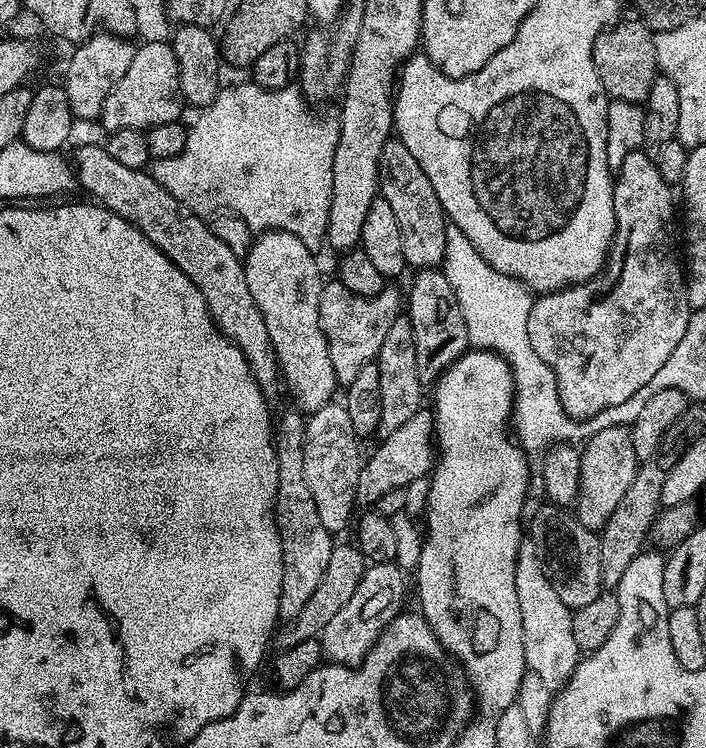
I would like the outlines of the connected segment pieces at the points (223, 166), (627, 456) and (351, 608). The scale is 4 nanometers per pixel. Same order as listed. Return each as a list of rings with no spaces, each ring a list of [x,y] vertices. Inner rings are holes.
[[[254,82],[247,83],[236,84],[233,88],[221,87],[220,92],[214,98],[214,102],[210,102],[208,107],[197,115],[200,117],[193,124],[190,124],[184,152],[174,158],[162,158],[155,161],[150,168],[152,176],[166,190],[170,190],[170,194],[174,194],[174,198],[178,198],[178,202],[182,202],[190,211],[201,218],[211,217],[223,210],[225,213],[241,216],[253,233],[263,234],[269,230],[289,232],[301,240],[307,248],[319,249],[319,244],[323,245],[325,243],[328,234],[328,215],[330,214],[332,183],[334,182],[334,152],[340,137],[339,123],[335,119],[316,120],[315,114],[308,109],[309,101],[299,87],[289,86],[278,90],[270,90],[269,88],[259,88]]]
[[[610,426],[598,430],[583,441],[580,453],[580,496],[574,505],[574,515],[582,522],[582,526],[594,533],[599,533],[606,526],[610,514],[614,514],[614,506],[622,502],[630,482],[634,482],[637,467],[631,427]]]
[[[395,563],[372,564],[365,567],[364,577],[362,582],[358,582],[358,590],[354,594],[354,598],[350,598],[350,602],[346,602],[346,606],[342,606],[342,610],[338,610],[338,614],[334,614],[334,618],[330,618],[330,622],[326,622],[326,626],[320,631],[318,639],[320,649],[324,651],[325,661],[334,664],[359,666],[367,659],[368,651],[375,647],[376,640],[384,633],[384,628],[392,620],[395,620],[405,607],[403,575],[405,576],[405,573]]]

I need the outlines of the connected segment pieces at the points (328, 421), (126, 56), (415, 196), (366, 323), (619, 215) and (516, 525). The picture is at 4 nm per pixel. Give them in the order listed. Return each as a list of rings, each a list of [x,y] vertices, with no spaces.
[[[333,402],[311,413],[305,421],[303,469],[306,482],[314,497],[318,518],[328,532],[339,534],[353,519],[356,508],[358,477],[364,461],[360,454],[361,441],[343,403]]]
[[[100,30],[90,39],[77,43],[73,47],[76,49],[68,60],[68,73],[65,74],[64,80],[62,79],[62,86],[68,95],[72,115],[77,121],[95,121],[99,117],[110,90],[118,86],[122,74],[126,74],[130,62],[134,62],[137,45],[132,43],[131,39]]]
[[[390,138],[382,150],[378,192],[382,199],[390,202],[390,210],[394,210],[394,218],[398,218],[405,265],[412,270],[439,269],[450,239],[450,221],[444,214],[442,202],[438,202],[430,178],[426,178],[426,170],[418,166],[418,158],[406,150],[399,138]]]
[[[325,283],[320,289],[320,327],[328,340],[330,362],[334,362],[337,381],[347,386],[358,377],[359,371],[375,361],[390,326],[402,312],[402,292],[392,286],[385,286],[377,296],[359,296],[345,284]]]
[[[644,150],[628,154],[626,160],[618,171],[612,193],[614,194],[614,214],[616,215],[616,234],[612,237],[612,247],[606,257],[606,263],[598,276],[584,284],[574,284],[570,288],[562,288],[559,292],[549,292],[541,295],[533,303],[526,330],[528,331],[528,345],[534,349],[542,362],[550,366],[557,378],[557,388],[560,391],[561,404],[564,413],[576,420],[586,421],[607,407],[618,406],[626,402],[632,395],[637,394],[642,386],[646,385],[661,370],[663,363],[673,353],[674,348],[681,341],[686,331],[687,320],[690,313],[688,306],[688,289],[686,287],[685,269],[680,269],[680,260],[672,256],[672,244],[668,241],[668,223],[672,220],[672,192],[673,189],[658,174],[658,166],[651,155],[647,156]]]
[[[469,350],[453,362],[442,373],[434,385],[436,391],[436,408],[434,407],[434,436],[438,441],[438,463],[430,473],[428,484],[428,505],[424,508],[424,516],[428,519],[428,528],[423,529],[424,545],[422,558],[414,570],[416,576],[416,592],[420,595],[418,611],[425,622],[434,630],[438,642],[452,655],[464,670],[468,683],[472,686],[475,703],[484,712],[498,714],[506,710],[506,706],[516,703],[516,695],[522,686],[522,678],[528,667],[522,646],[522,610],[518,610],[518,586],[514,584],[516,554],[520,550],[526,532],[520,529],[520,519],[524,516],[524,499],[528,496],[528,460],[524,448],[510,435],[510,421],[513,411],[513,383],[511,367],[498,352],[491,350]]]

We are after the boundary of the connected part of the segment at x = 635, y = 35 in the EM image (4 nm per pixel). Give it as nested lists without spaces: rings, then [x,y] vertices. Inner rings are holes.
[[[624,18],[611,26],[605,27],[592,44],[592,57],[594,58],[594,70],[598,70],[598,78],[612,100],[625,100],[628,103],[643,105],[650,94],[650,86],[656,81],[658,75],[656,38],[652,29],[644,23],[643,19],[635,19],[627,20],[627,18]]]

